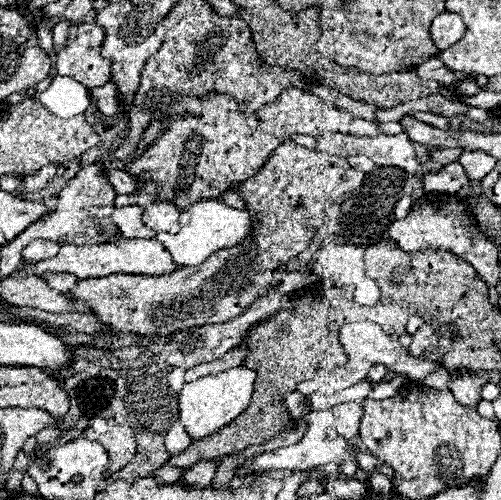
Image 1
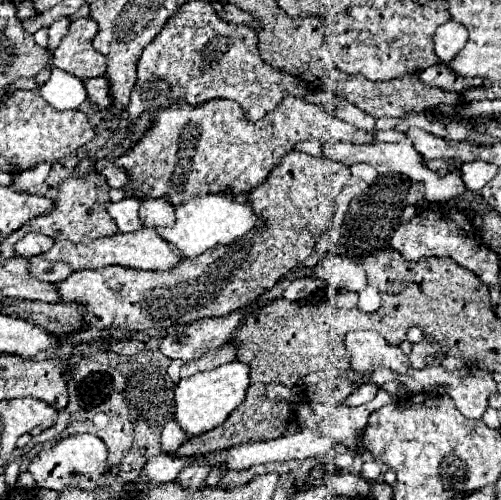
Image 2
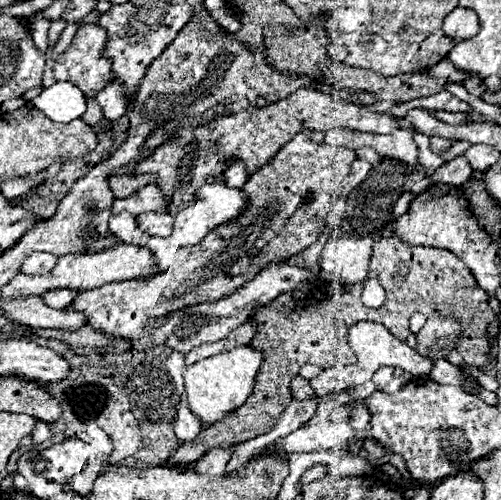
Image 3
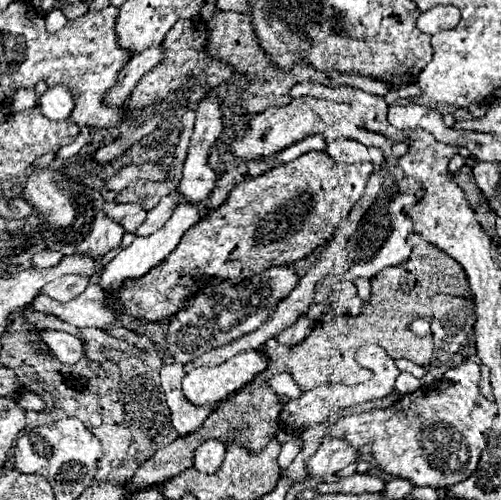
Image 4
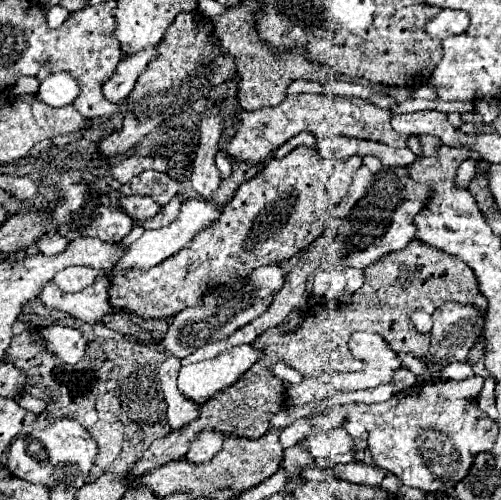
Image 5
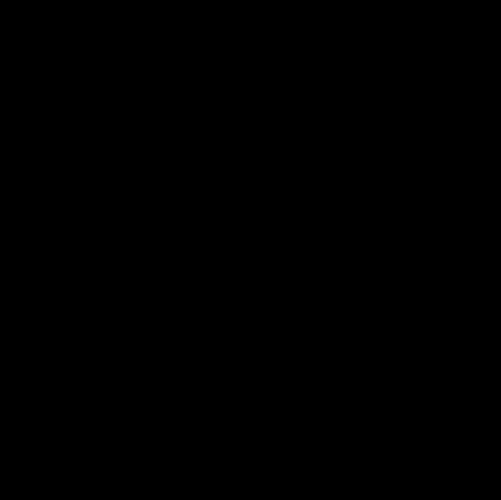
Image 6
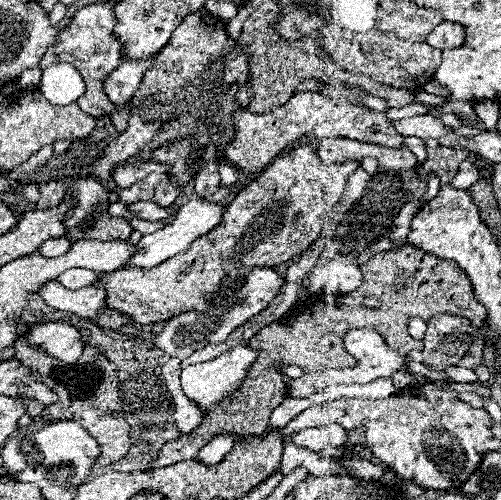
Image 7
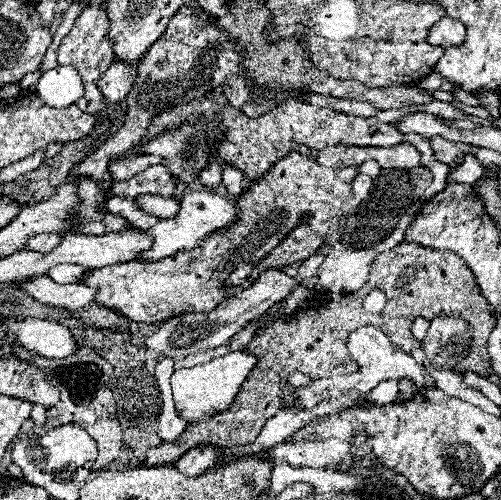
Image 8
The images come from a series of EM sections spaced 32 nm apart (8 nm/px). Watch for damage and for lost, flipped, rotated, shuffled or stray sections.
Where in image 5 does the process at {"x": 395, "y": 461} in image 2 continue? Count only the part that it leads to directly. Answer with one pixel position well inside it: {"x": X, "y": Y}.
{"x": 427, "y": 435}

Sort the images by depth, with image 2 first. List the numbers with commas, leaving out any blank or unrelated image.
2, 1, 3, 8, 7, 5, 4

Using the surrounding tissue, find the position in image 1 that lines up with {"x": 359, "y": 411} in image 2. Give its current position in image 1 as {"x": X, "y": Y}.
{"x": 355, "y": 404}

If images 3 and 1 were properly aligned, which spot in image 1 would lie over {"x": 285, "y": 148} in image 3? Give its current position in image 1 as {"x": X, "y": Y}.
{"x": 274, "y": 154}

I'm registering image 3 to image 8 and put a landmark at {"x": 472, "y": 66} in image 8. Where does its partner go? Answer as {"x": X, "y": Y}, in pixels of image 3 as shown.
{"x": 482, "y": 55}

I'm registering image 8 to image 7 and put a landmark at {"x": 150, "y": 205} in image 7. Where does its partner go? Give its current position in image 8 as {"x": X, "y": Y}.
{"x": 151, "y": 197}

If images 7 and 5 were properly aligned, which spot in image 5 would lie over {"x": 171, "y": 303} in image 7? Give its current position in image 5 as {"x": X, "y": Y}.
{"x": 176, "y": 301}

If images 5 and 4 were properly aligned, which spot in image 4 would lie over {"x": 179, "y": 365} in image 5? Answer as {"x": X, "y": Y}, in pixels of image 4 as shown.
{"x": 181, "y": 373}

